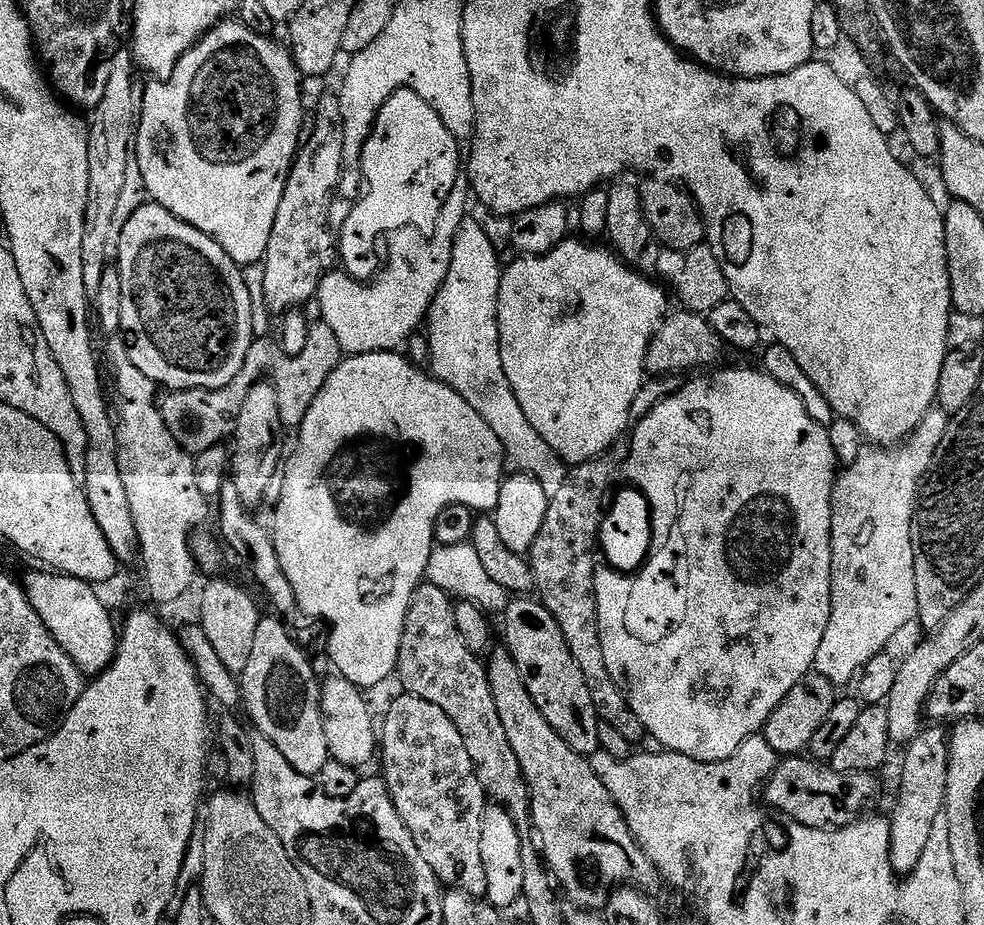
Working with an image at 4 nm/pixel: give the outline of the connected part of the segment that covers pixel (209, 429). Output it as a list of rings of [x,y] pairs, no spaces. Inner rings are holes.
[[[323,322],[311,325],[306,346],[297,357],[288,357],[275,339],[253,339],[250,354],[246,354],[246,362],[234,382],[221,388],[182,388],[169,391],[160,408],[160,416],[164,419],[161,420],[162,427],[170,432],[180,448],[191,454],[224,444],[233,435],[246,396],[253,386],[267,378],[276,388],[278,410],[282,414],[285,429],[298,430],[310,406],[314,406],[322,386],[326,386],[330,374],[334,374],[341,359],[338,337]]]

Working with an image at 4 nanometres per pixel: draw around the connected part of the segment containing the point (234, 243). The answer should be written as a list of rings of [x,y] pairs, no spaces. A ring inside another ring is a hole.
[[[229,18],[216,27],[211,28],[188,53],[180,57],[176,69],[163,82],[152,82],[148,89],[143,89],[142,99],[138,104],[138,127],[134,137],[134,156],[141,167],[145,190],[155,203],[161,204],[170,214],[174,214],[182,222],[202,230],[238,265],[247,266],[263,261],[268,252],[270,230],[274,230],[274,218],[278,218],[278,206],[284,197],[288,175],[300,151],[299,131],[302,129],[303,116],[306,111],[304,92],[300,89],[302,77],[294,62],[291,51],[284,48],[272,36],[260,36],[254,30],[241,24],[239,19]]]

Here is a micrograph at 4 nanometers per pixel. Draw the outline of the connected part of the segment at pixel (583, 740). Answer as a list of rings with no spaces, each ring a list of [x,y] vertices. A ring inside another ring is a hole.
[[[516,598],[504,609],[502,619],[503,647],[514,658],[518,670],[522,670],[522,682],[526,682],[530,698],[534,698],[534,706],[542,710],[542,718],[546,718],[546,722],[554,726],[557,734],[573,750],[585,758],[591,758],[602,748],[602,721],[596,712],[594,698],[590,698],[590,686],[586,686],[586,678],[582,670],[578,670],[578,662],[574,662],[570,654],[570,646],[566,646],[566,638],[558,622],[554,622],[554,614],[550,614],[550,610],[546,610],[539,599]]]

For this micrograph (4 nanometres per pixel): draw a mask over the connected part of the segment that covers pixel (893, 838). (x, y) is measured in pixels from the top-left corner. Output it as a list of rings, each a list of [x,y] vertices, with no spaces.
[[[928,726],[920,731],[918,738],[913,740],[906,745],[906,751],[908,752],[904,756],[904,769],[900,772],[900,793],[896,796],[896,809],[893,810],[892,816],[890,815],[890,823],[892,829],[890,830],[890,862],[892,863],[892,869],[897,874],[907,874],[913,872],[918,866],[918,862],[922,858],[922,850],[926,850],[926,842],[930,842],[930,830],[934,830],[934,822],[941,819],[942,813],[944,812],[944,799],[946,798],[946,786],[948,785],[948,771],[950,770],[950,750],[948,749],[948,737],[947,731],[943,732],[943,727],[940,726]]]

